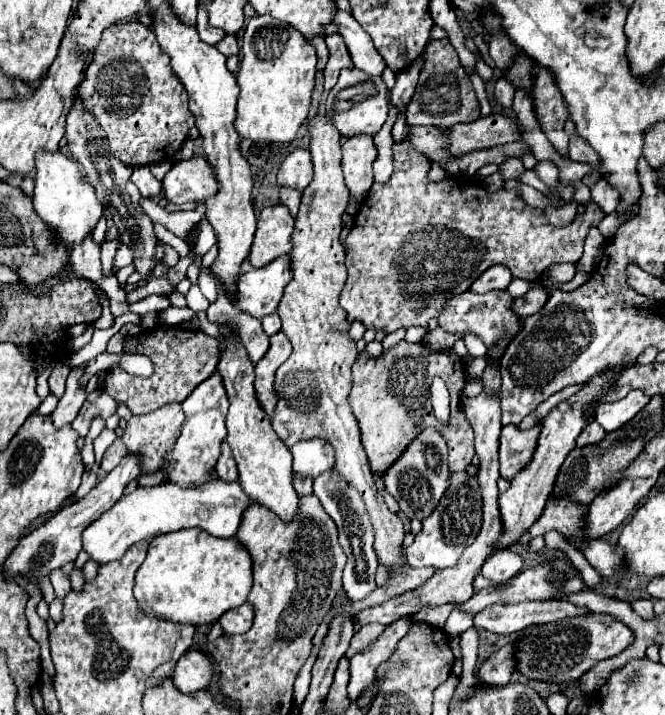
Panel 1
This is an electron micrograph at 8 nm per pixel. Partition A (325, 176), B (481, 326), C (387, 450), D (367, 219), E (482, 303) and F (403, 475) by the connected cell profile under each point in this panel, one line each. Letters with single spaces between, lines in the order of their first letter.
A
B E
C
D
F

